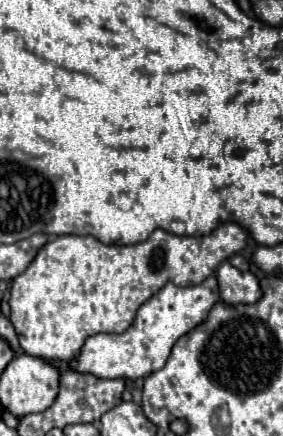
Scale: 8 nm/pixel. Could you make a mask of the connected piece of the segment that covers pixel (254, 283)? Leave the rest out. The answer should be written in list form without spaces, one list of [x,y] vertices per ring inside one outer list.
[[[224,262],[216,270],[216,280],[220,286],[220,298],[226,304],[252,304],[262,298],[258,278],[252,272],[240,272],[230,262]]]

